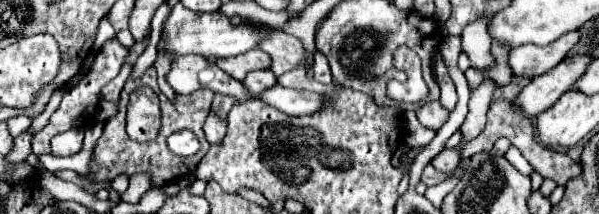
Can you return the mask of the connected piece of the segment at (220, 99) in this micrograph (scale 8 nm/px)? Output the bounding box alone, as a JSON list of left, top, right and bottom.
[212,95,236,121]

